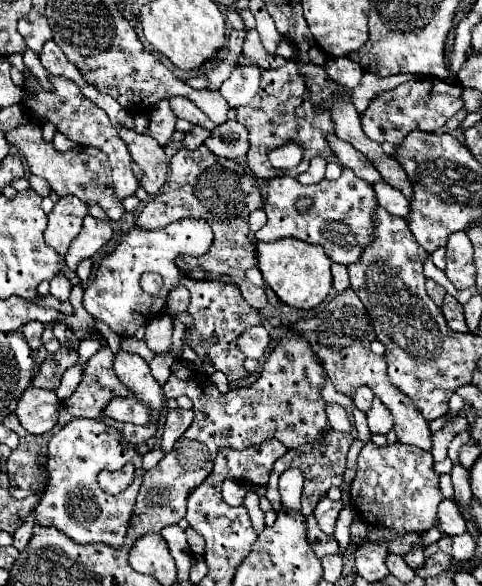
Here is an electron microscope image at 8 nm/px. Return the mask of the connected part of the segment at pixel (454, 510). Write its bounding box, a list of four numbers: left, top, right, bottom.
[438,499,466,535]

